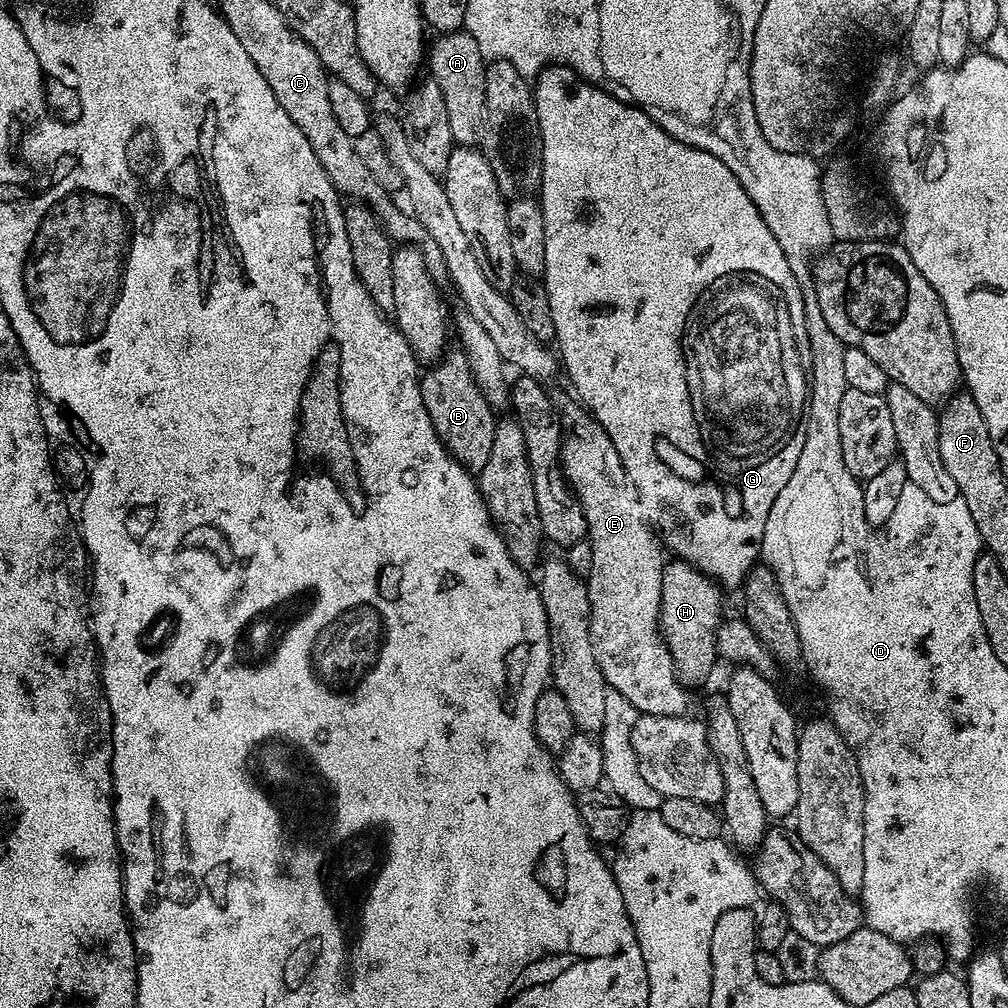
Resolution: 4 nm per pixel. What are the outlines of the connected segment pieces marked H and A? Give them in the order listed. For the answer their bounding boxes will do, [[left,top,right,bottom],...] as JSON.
[[659,558,723,688],[426,30,486,146]]

